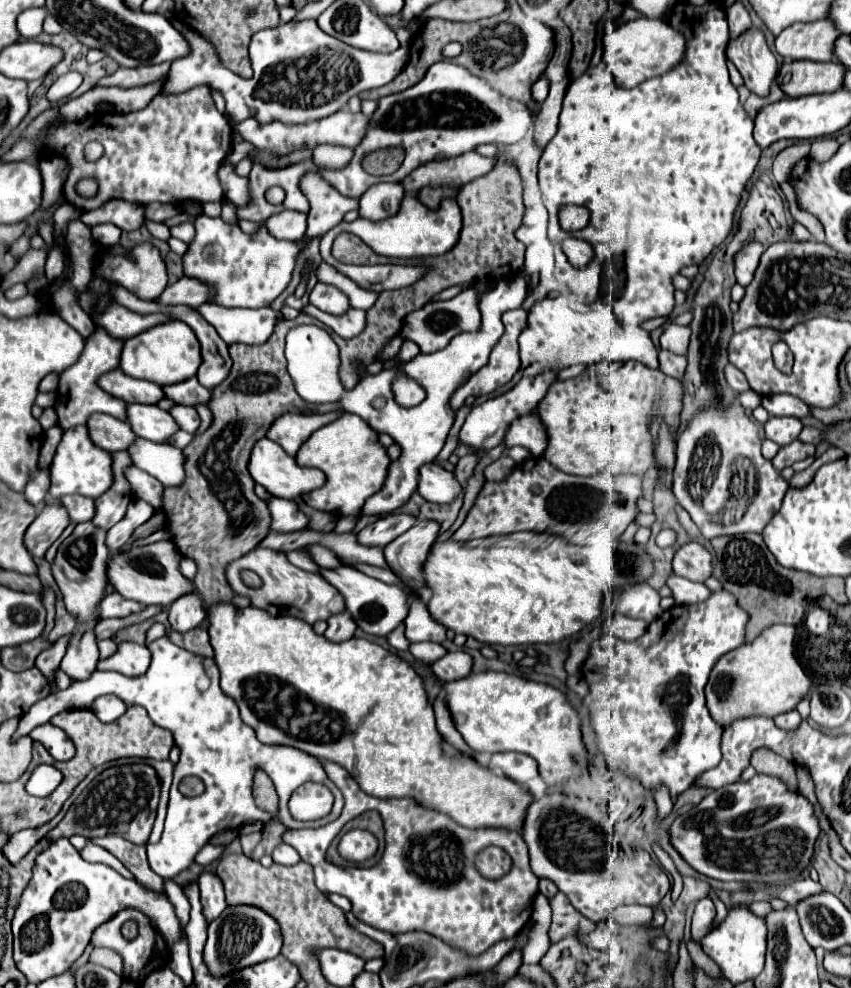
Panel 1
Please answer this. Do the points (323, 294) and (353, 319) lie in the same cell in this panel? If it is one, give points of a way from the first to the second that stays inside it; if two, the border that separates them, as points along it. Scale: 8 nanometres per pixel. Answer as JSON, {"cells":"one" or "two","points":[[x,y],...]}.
{"cells":"two","points":[[310,303],[320,308],[320,310],[323,310],[324,312],[333,315],[340,315],[341,313],[347,312],[347,309],[350,309],[351,307]]}

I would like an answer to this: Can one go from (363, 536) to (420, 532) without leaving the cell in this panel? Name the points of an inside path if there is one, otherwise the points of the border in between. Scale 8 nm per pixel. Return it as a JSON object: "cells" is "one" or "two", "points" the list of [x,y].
{"cells":"two","points":[[383,549],[388,544],[390,544],[392,540],[397,540],[398,536],[405,534],[410,528],[412,528],[414,524],[416,524],[417,521]]}

